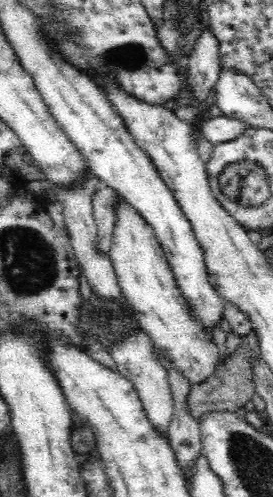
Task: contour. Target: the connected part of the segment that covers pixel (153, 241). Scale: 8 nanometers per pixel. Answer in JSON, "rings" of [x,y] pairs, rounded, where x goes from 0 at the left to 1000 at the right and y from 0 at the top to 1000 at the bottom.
{"rings":[[[429,394],[414,485],[396,519],[410,525],[451,598],[487,622],[513,662],[560,694],[604,708],[634,740],[670,748],[700,775],[744,771],[817,730],[817,718],[799,712],[780,678],[766,684],[773,676],[751,672],[663,596],[560,459],[487,414],[458,406],[458,398]]]}

